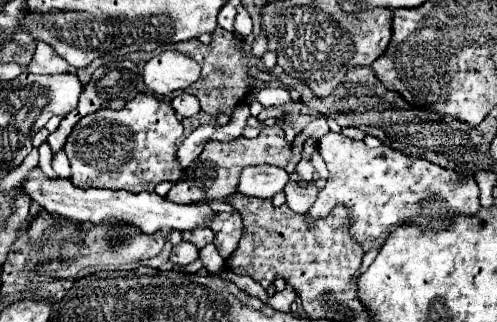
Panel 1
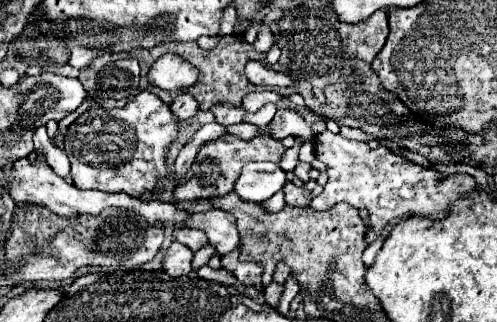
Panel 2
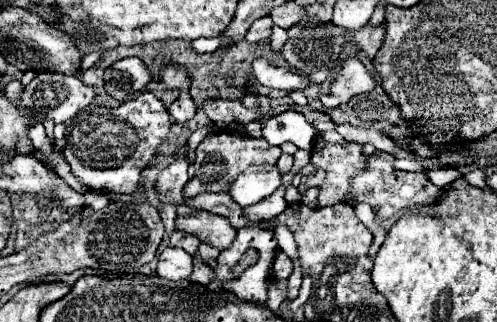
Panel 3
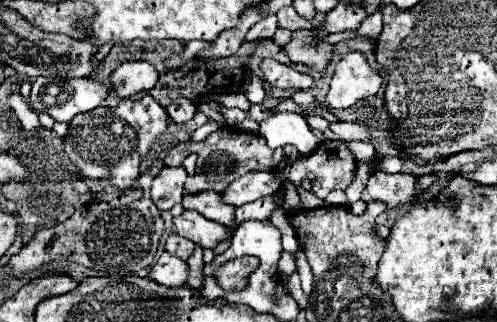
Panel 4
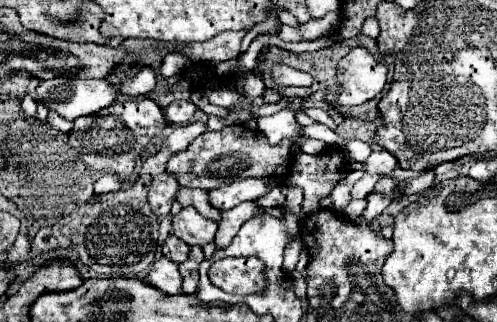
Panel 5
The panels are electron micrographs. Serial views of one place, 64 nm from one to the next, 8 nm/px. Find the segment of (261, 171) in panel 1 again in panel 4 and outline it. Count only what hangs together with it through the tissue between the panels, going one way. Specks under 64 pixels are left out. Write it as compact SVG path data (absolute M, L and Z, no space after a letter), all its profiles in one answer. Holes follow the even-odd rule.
M248 172L230 184L222 192L222 198L232 206L242 206L274 194L280 186L282 180L276 172Z

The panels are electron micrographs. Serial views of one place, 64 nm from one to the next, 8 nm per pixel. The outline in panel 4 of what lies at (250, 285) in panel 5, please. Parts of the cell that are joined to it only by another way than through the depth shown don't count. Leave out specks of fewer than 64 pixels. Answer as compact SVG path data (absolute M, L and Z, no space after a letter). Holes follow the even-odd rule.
M244 256L239 259L234 259L228 264L224 264L216 278L224 288L242 288L246 282L246 276L256 268L255 256Z

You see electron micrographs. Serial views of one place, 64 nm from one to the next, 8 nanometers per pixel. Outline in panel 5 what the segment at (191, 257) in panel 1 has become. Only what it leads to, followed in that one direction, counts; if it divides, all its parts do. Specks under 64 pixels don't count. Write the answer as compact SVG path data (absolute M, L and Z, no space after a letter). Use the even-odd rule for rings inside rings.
M160 256L154 262L152 270L146 276L146 282L168 294L178 294L182 290L182 274L178 270L178 264L166 256Z

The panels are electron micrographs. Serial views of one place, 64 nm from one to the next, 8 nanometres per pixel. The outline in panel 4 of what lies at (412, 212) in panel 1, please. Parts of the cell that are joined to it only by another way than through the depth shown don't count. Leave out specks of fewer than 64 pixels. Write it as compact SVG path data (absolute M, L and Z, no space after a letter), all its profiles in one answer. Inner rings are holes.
M324 140L306 160L294 160L288 180L304 180L306 174L312 174L314 194L318 198L326 198L334 190L346 190L354 182L356 170L358 170L358 162L354 154L348 150L346 142L334 142L334 148L332 148L332 140ZM376 170L370 174L368 184L362 190L362 200L372 202L380 200L386 204L386 210L400 208L404 204L410 204L414 196L418 196L422 190L418 190L418 178L412 174L388 174L382 170Z

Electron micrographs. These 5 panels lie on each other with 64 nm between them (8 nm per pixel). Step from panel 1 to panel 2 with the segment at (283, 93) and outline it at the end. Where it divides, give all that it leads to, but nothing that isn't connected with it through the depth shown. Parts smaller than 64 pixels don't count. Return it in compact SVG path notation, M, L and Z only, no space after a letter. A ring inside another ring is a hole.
M262 90L262 92L252 92L244 98L244 110L248 112L256 112L258 108L262 108L264 104L272 102L272 104L278 104L280 100L284 100L286 96L274 92L274 90Z

